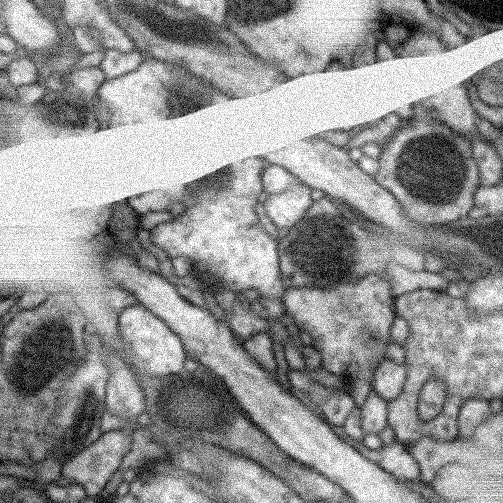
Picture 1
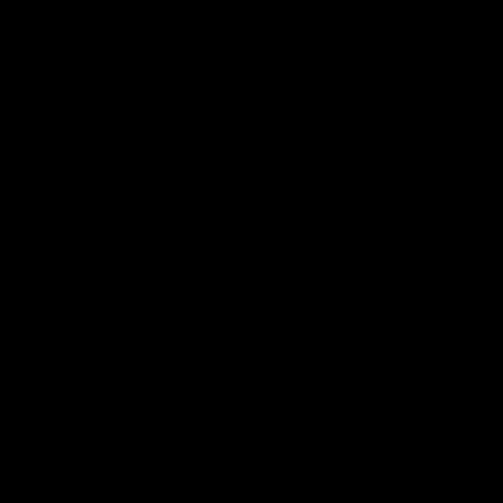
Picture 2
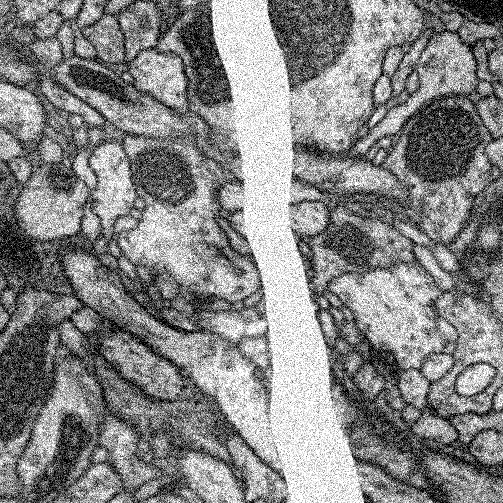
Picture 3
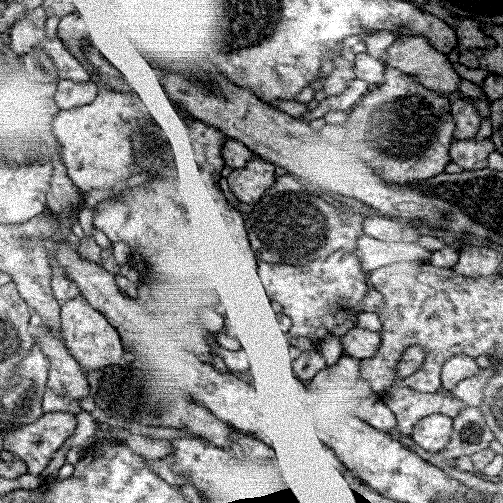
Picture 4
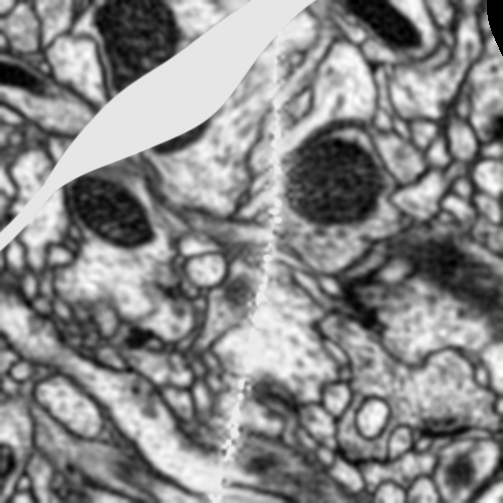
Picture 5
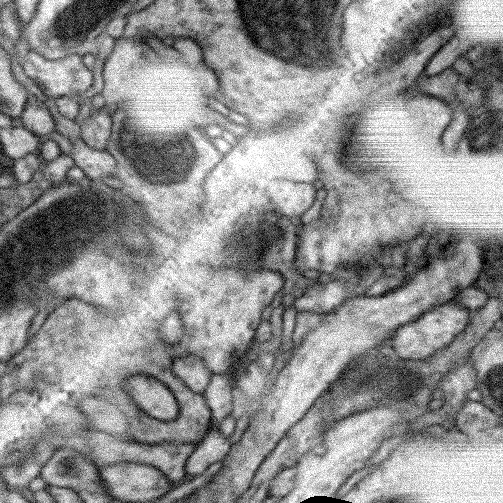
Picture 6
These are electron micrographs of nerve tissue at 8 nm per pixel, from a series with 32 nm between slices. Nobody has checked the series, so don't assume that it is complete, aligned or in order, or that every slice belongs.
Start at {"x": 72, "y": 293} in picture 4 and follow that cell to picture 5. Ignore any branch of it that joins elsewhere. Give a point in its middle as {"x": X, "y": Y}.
{"x": 24, "y": 370}

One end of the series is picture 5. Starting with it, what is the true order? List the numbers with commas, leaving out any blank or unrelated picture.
5, 3, 6, 1, 4

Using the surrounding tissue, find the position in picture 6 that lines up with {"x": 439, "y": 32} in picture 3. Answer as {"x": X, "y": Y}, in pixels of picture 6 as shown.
{"x": 130, "y": 35}

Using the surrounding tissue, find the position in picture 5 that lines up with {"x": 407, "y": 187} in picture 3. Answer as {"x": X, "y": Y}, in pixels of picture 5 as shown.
{"x": 291, "y": 224}

